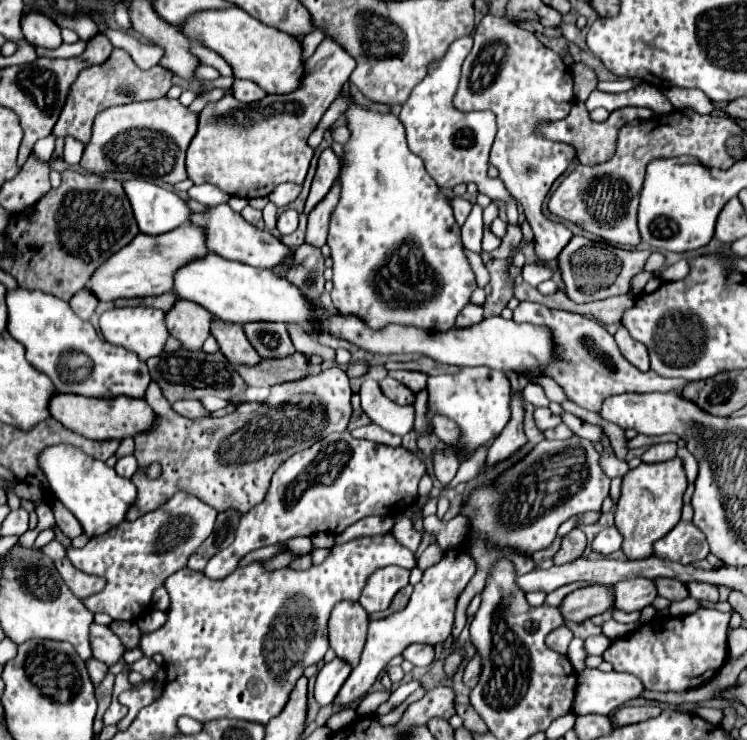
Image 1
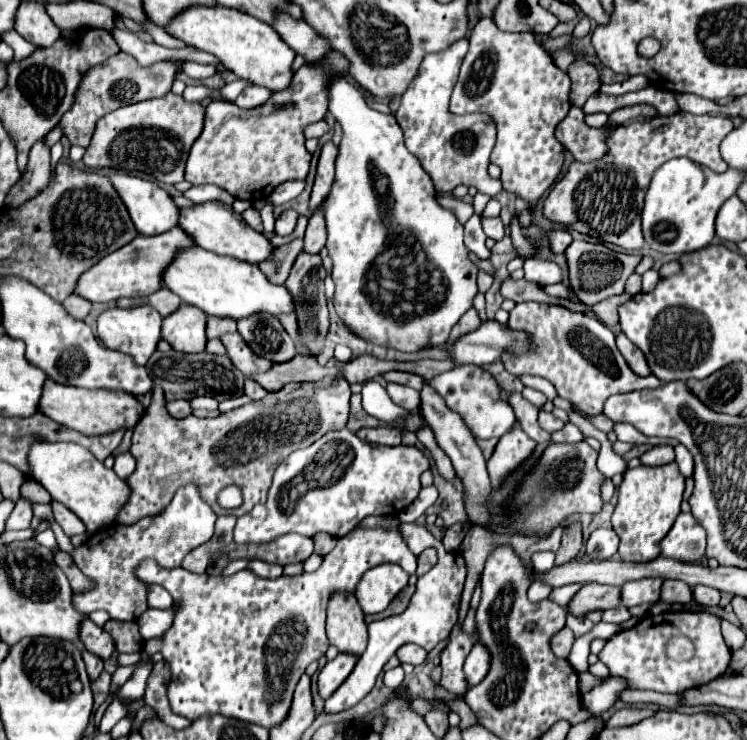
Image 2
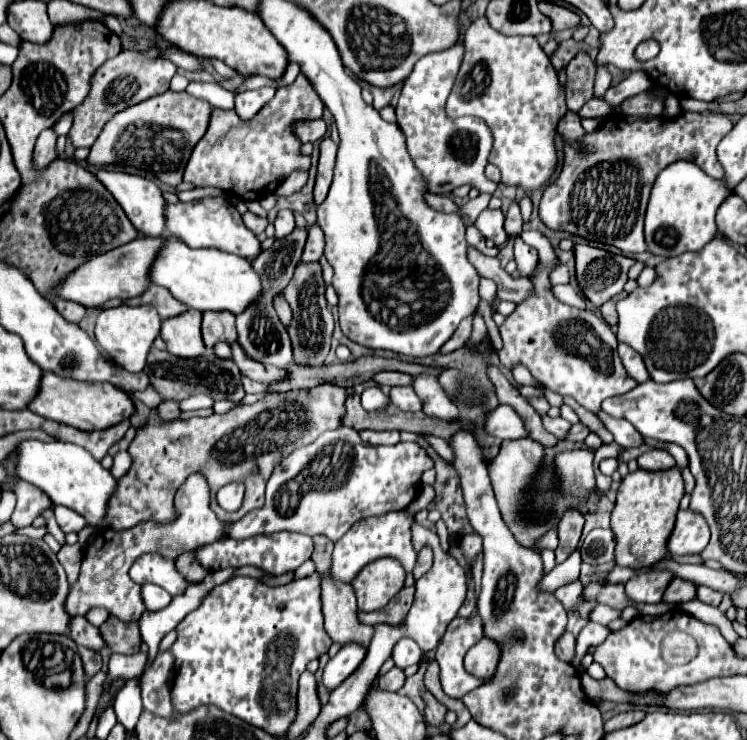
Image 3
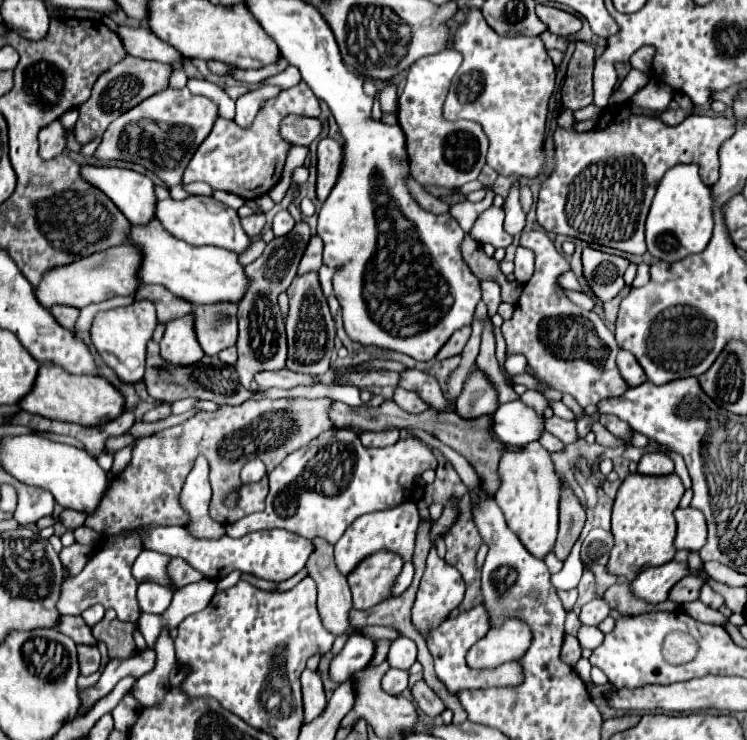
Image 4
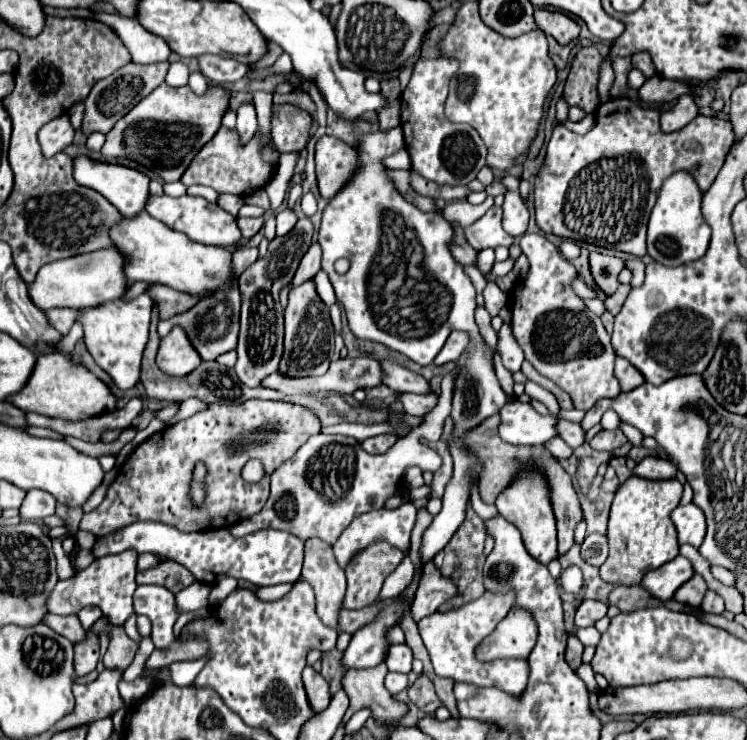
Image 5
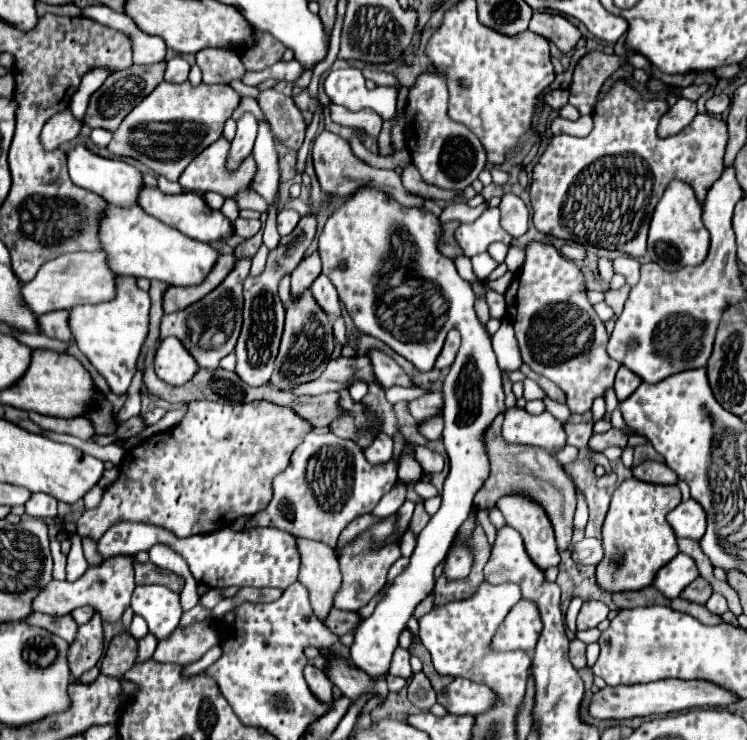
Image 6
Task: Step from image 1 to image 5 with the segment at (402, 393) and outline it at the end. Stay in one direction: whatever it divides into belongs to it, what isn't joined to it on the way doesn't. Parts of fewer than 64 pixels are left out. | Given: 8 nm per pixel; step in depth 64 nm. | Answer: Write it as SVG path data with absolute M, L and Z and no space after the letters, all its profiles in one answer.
M400 394L398 400L402 402L404 412L410 414L410 416L424 416L424 414L428 414L436 406L436 402L438 402L436 396L422 396L422 394Z

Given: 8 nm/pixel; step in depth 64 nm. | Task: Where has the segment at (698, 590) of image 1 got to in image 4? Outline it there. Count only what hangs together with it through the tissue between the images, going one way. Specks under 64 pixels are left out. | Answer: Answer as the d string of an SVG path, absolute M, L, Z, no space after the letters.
M704 584L704 586L702 586L702 590L700 590L700 600L702 600L706 606L716 608L716 610L724 604L724 598L722 598L718 592L714 592L708 584Z

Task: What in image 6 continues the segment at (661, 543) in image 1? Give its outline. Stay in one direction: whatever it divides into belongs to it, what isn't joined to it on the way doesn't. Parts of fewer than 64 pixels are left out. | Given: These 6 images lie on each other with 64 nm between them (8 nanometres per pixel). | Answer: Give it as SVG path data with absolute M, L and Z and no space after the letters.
M696 500L678 504L666 518L678 538L690 538L694 542L700 542L706 532L706 514Z

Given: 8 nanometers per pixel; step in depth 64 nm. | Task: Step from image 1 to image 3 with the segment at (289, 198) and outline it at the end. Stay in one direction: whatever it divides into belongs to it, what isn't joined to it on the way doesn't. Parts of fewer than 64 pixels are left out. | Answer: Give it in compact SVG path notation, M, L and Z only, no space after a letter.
M292 172L292 174L276 188L274 196L276 196L276 198L292 196L292 194L296 194L296 192L300 192L300 190L304 188L306 180L308 180L308 172Z

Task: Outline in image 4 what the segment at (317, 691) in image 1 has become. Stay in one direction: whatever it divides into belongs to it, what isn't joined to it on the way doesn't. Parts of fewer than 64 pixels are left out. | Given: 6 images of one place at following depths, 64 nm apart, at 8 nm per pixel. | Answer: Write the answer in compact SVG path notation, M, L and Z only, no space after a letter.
M350 636L342 652L334 656L330 662L330 670L328 670L330 680L336 684L346 682L352 676L352 672L366 668L366 664L372 658L372 652L374 652L372 640L364 640L364 636Z

